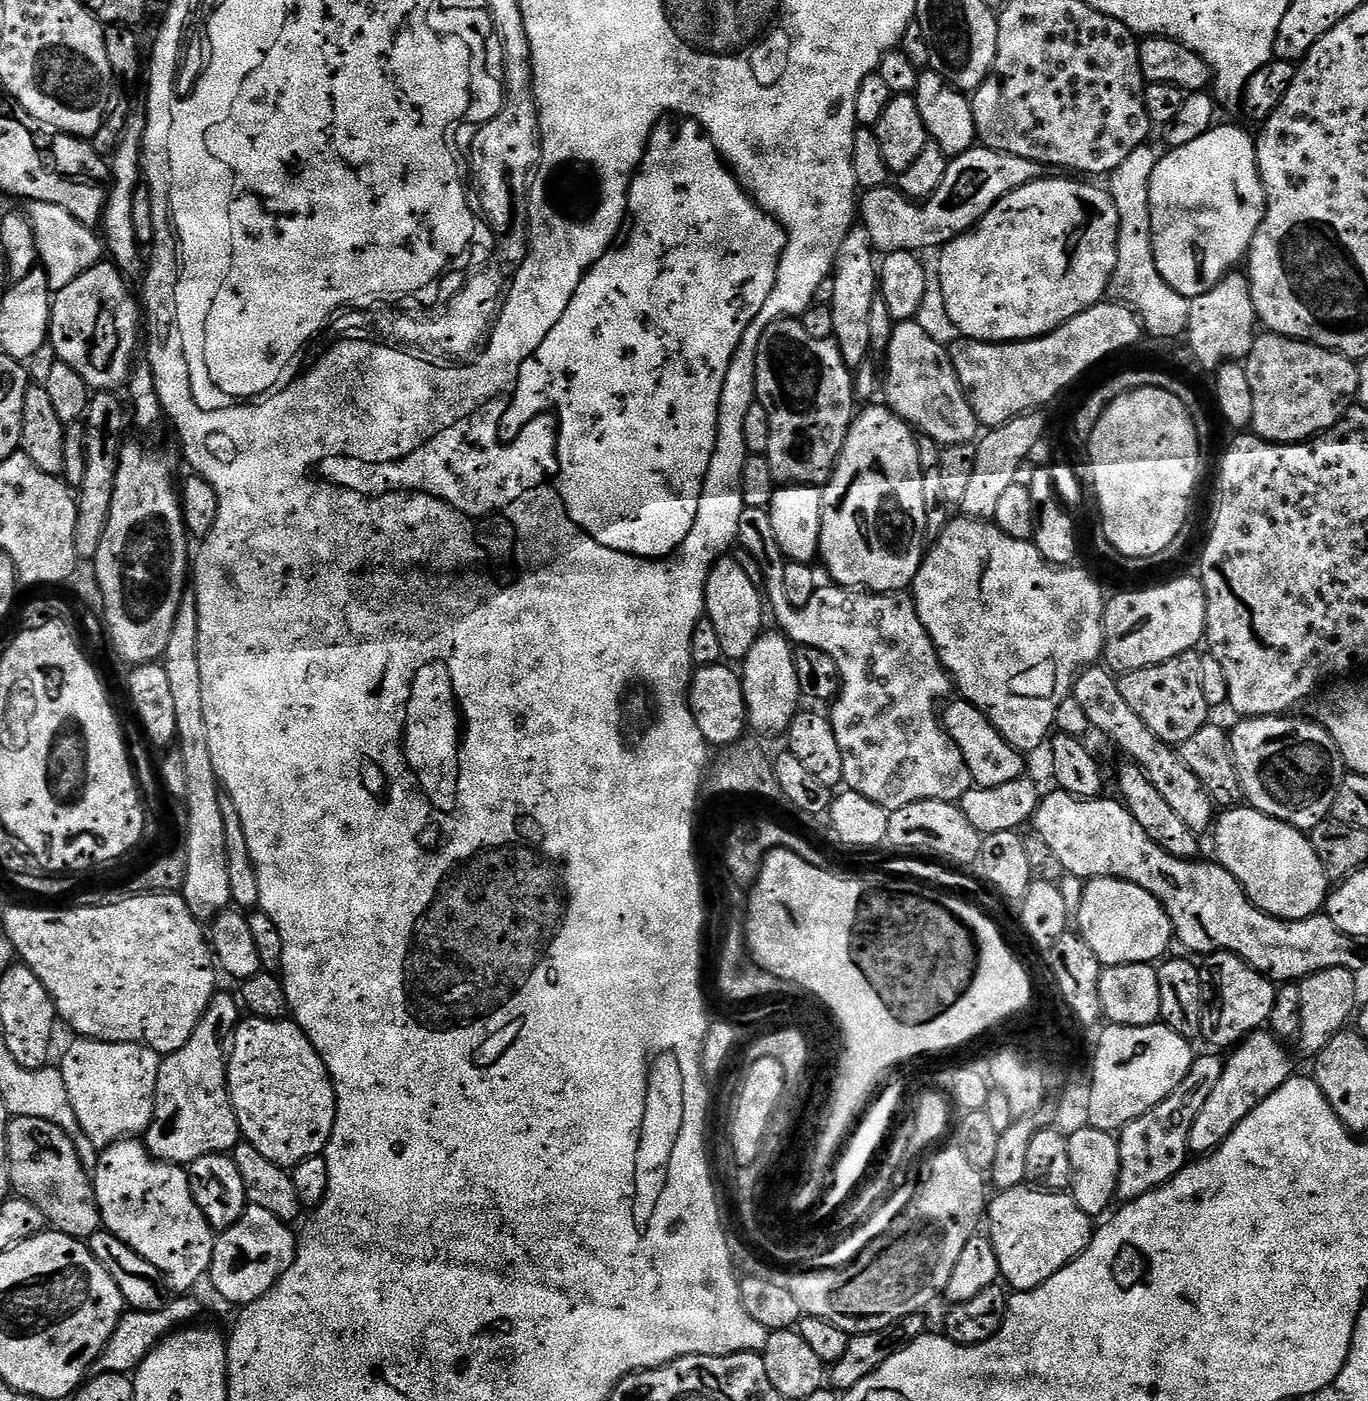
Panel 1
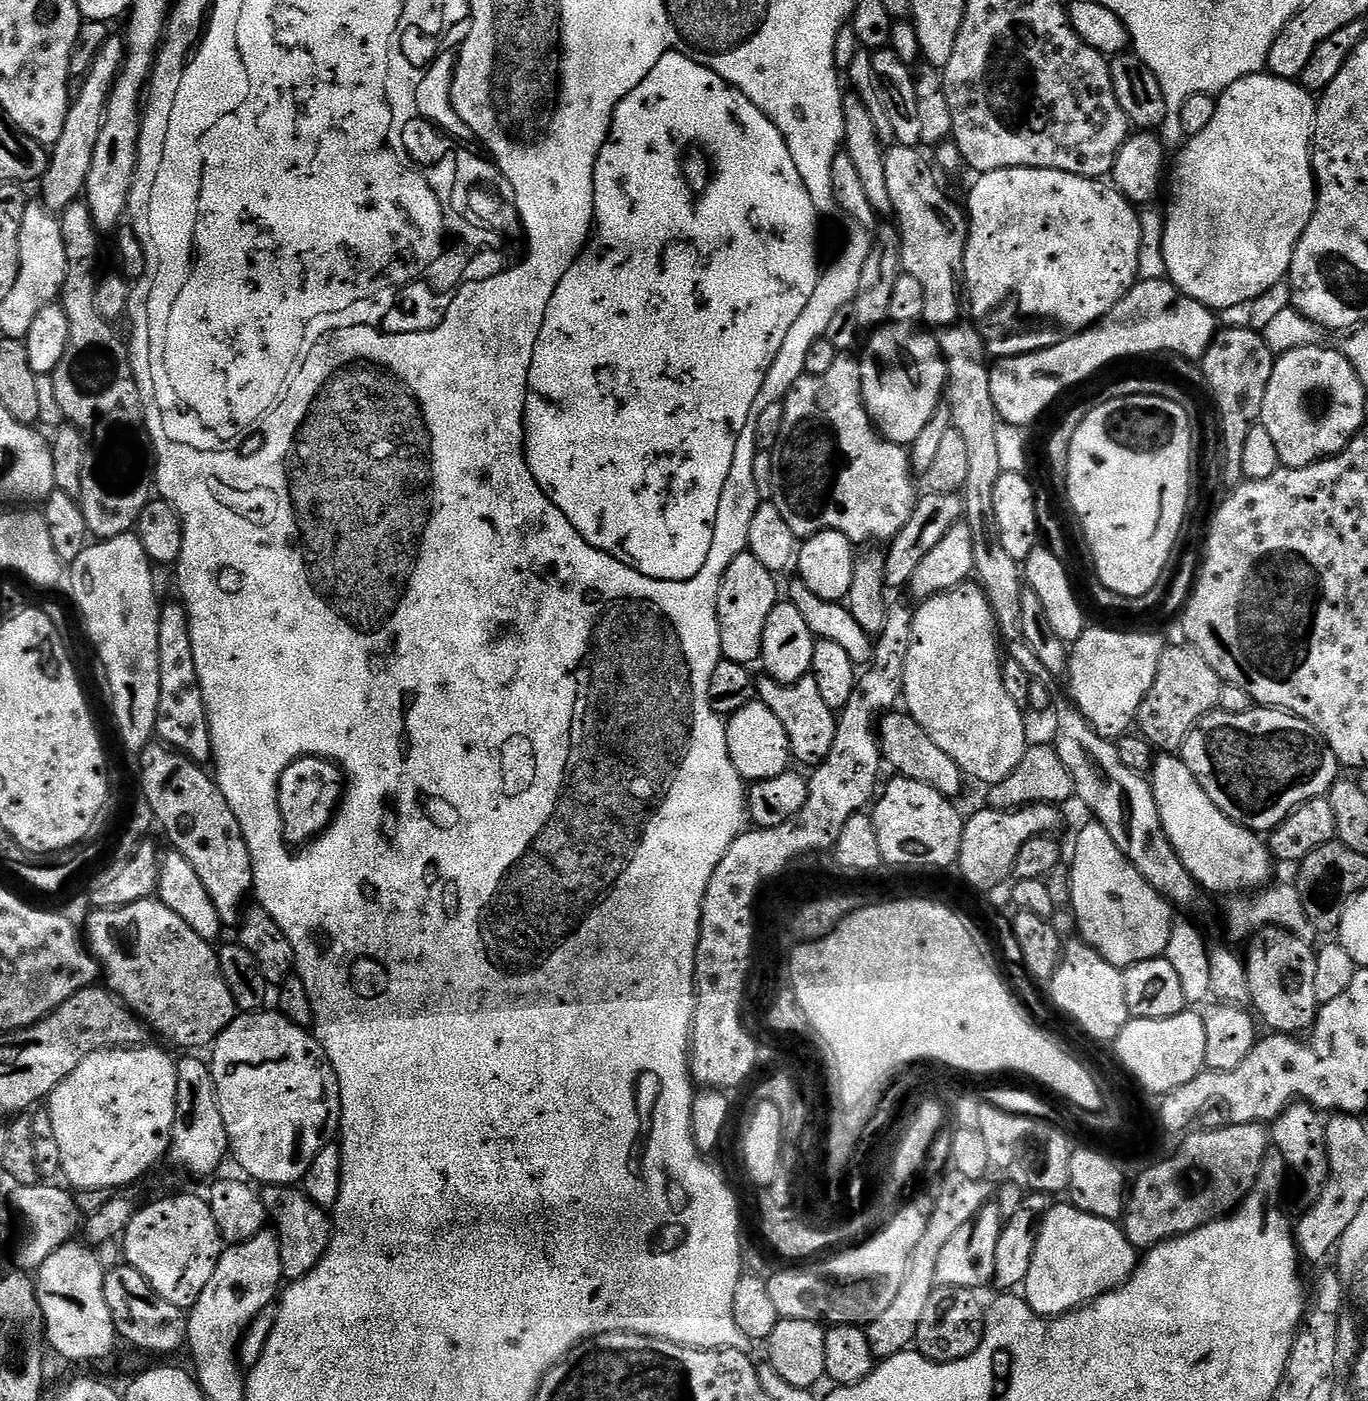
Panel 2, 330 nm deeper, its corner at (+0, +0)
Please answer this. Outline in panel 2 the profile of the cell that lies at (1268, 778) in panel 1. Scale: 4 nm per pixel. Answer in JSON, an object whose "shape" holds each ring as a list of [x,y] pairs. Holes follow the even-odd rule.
{"shape":[[[1254,706],[1246,714],[1226,714],[1219,710],[1209,712],[1184,739],[1182,759],[1190,774],[1198,778],[1198,786],[1210,794],[1210,802],[1214,802],[1226,818],[1257,834],[1271,833],[1298,806],[1319,796],[1327,797],[1342,772],[1334,750],[1330,750],[1310,722],[1292,712],[1263,706]]]}

